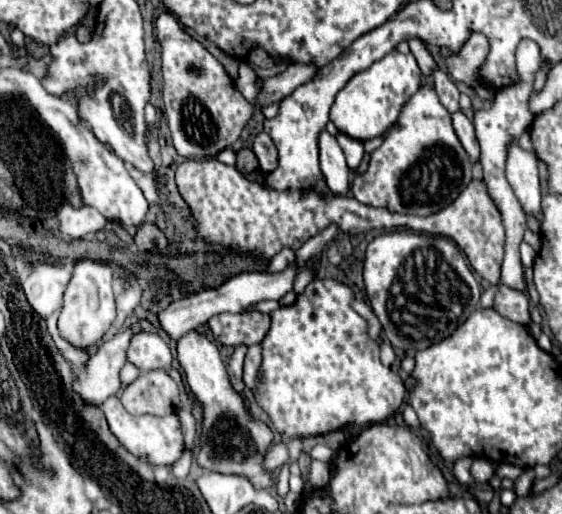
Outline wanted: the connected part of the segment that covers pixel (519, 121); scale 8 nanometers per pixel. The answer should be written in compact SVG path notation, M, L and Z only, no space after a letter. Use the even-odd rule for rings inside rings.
M522 40L516 52L516 68L518 68L518 80L508 86L508 88L500 88L496 92L496 100L494 106L490 110L478 110L474 114L474 128L476 128L476 138L480 142L480 162L484 166L484 182L488 186L488 192L492 196L492 200L496 202L504 226L506 226L506 256L504 256L504 264L502 264L502 278L500 284L514 288L518 292L526 290L524 284L524 272L522 272L522 264L520 264L520 252L518 246L522 242L522 236L526 232L526 214L520 206L520 202L516 200L506 176L504 176L504 164L506 164L506 148L510 144L510 140L518 140L520 134L530 126L534 114L530 114L528 110L528 96L532 92L532 84L534 84L534 76L540 70L540 48L534 40Z

